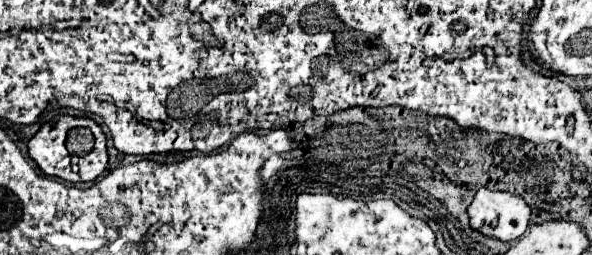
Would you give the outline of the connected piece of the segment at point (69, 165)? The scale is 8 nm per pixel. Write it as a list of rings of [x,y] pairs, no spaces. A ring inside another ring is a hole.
[[[61,115],[61,117],[57,117],[57,121],[41,125],[41,129],[29,141],[29,157],[41,167],[41,171],[45,175],[59,177],[59,179],[69,181],[69,183],[95,181],[107,169],[107,161],[109,161],[107,147],[105,147],[105,133],[101,131],[101,127],[93,119],[71,117],[71,115]],[[71,129],[75,129],[75,139],[81,139],[83,135],[93,137],[93,151],[89,151],[87,155],[71,155],[67,151],[67,145],[65,145]]]

